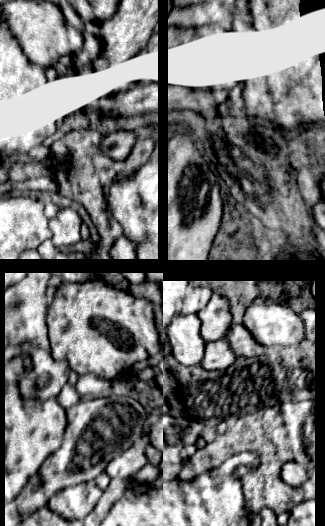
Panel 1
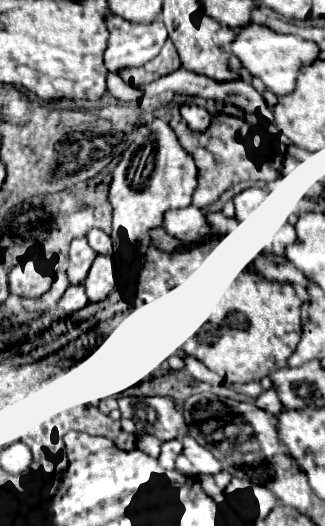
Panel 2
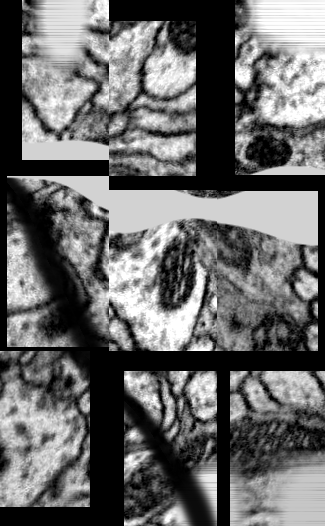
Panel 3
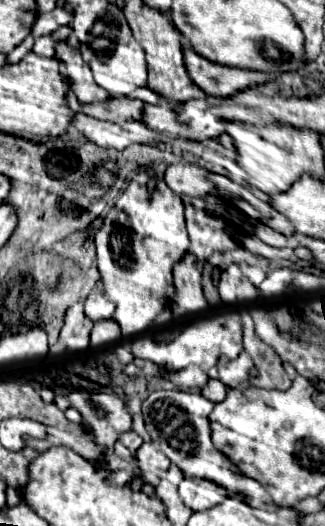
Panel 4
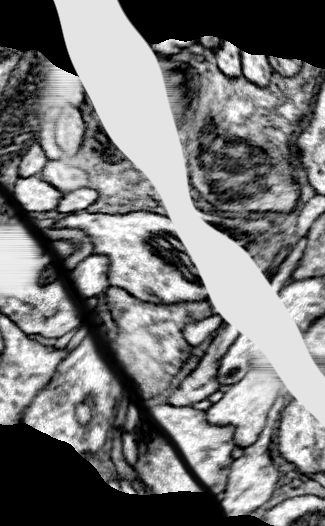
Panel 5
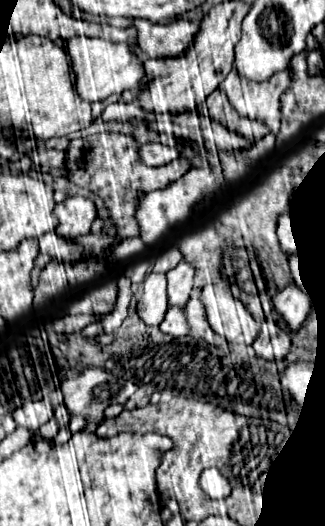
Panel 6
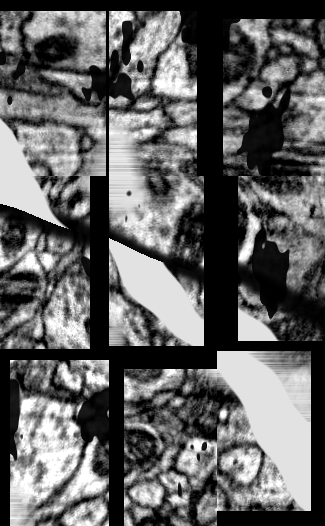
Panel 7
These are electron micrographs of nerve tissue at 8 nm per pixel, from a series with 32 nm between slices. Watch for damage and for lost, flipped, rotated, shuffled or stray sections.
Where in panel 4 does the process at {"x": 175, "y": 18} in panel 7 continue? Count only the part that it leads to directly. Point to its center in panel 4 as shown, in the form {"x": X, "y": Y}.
{"x": 166, "y": 74}

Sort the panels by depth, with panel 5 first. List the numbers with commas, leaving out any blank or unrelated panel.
5, 2, 6, 1, 3, 4, 7

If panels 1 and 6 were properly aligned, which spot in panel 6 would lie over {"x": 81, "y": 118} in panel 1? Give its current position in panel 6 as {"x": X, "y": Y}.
{"x": 119, "y": 121}

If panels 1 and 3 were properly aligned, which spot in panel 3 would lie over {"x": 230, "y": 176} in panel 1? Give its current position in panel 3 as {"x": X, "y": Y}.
{"x": 216, "y": 243}

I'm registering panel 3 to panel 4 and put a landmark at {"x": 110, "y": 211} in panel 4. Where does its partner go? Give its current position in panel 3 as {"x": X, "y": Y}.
{"x": 193, "y": 245}

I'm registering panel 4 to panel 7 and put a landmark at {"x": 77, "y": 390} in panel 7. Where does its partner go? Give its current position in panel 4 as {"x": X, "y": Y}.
{"x": 224, "y": 372}

